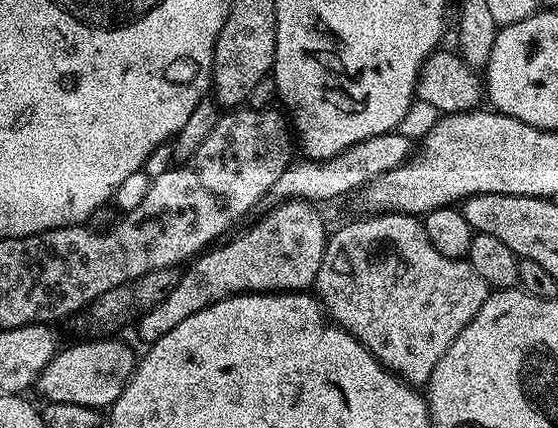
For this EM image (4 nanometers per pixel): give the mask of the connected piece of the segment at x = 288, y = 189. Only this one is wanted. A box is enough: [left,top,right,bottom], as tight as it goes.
[271,131,414,202]

